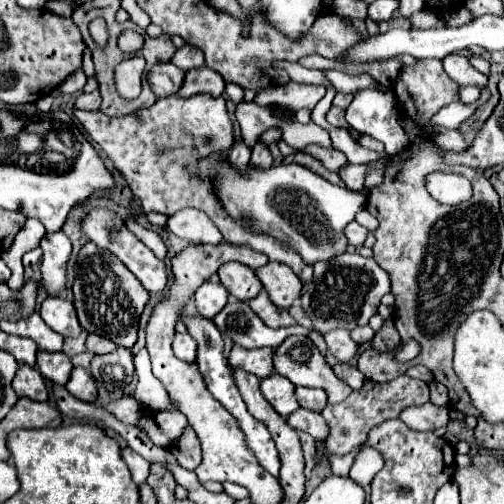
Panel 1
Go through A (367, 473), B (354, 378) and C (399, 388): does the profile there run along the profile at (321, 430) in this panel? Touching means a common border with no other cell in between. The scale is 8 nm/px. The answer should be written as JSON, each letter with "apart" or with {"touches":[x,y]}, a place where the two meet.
{"A":"apart","B":"apart","C":{"touches":[326,424]}}

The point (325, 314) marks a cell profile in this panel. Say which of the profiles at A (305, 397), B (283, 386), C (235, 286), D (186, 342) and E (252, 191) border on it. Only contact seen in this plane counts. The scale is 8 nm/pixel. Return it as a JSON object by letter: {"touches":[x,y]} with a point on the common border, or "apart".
{"A":"apart","B":"apart","C":"apart","D":"apart","E":{"touches":[331,258]}}

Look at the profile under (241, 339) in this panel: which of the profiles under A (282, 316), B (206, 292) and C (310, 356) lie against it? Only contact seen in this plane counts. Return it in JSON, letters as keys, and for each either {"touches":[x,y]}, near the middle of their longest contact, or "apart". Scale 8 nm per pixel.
{"A":{"touches":[263,322]},"B":{"touches":[219,310]},"C":{"touches":[289,336]}}

